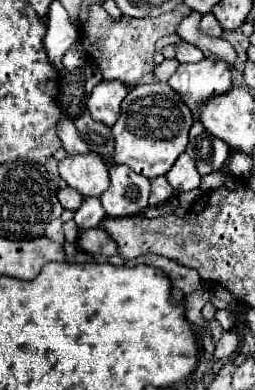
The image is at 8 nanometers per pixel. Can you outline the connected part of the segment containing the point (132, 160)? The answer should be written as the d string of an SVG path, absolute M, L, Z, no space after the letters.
M145 83L137 85L127 93L121 105L121 117L113 125L115 135L115 153L111 163L123 163L135 173L141 173L149 179L165 175L175 159L185 151L187 135L193 125L193 115L179 95L167 83Z

